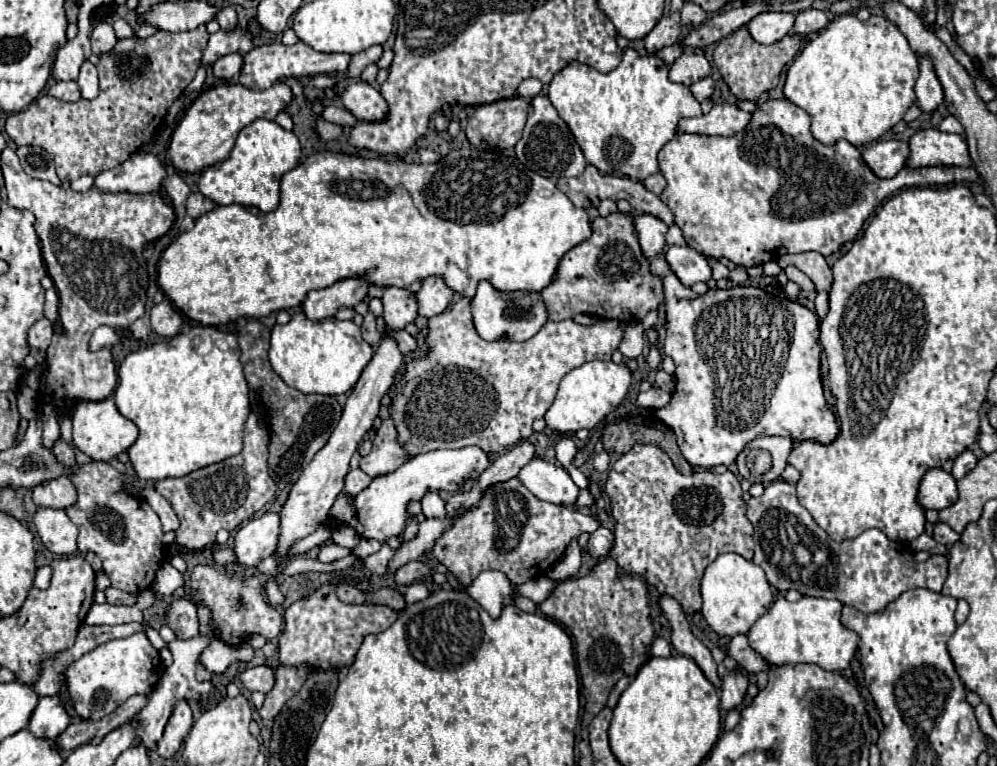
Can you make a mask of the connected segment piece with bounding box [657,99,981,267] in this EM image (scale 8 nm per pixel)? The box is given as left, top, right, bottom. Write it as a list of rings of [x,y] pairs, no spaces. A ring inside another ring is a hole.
[[[767,99],[759,103],[757,109],[751,113],[751,121],[747,123],[745,131],[739,131],[731,137],[677,133],[657,153],[657,161],[659,173],[667,181],[665,191],[659,197],[673,211],[675,223],[683,231],[687,245],[697,251],[703,251],[709,257],[725,257],[743,267],[761,265],[781,255],[803,251],[817,251],[827,257],[839,251],[843,243],[853,241],[859,229],[863,227],[865,219],[871,215],[871,211],[883,199],[891,197],[903,187],[981,183],[981,175],[977,175],[977,171],[971,167],[903,167],[893,179],[877,179],[869,165],[861,159],[861,151],[853,147],[849,141],[837,141],[835,145],[823,145],[815,141],[809,131],[807,113],[789,99]],[[823,193],[825,197],[827,193],[831,193],[829,197],[833,197],[835,203],[825,199],[819,209],[813,209],[809,197],[813,197],[815,201]]]

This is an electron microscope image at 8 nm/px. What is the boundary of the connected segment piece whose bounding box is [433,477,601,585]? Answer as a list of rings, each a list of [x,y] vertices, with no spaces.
[[[513,477],[487,487],[479,505],[457,515],[451,527],[435,541],[433,549],[435,559],[447,565],[459,583],[471,583],[483,569],[499,569],[511,583],[525,583],[543,569],[547,573],[565,553],[571,539],[585,531],[593,533],[599,525],[595,515],[537,499],[517,477]]]

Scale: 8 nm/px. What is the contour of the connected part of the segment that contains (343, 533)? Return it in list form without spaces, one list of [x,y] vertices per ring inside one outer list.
[[[337,527],[335,531],[333,531],[333,539],[331,539],[333,543],[337,543],[337,545],[341,545],[341,547],[347,547],[349,551],[353,551],[357,545],[359,545],[359,541],[361,541],[361,537],[351,529],[351,527]]]

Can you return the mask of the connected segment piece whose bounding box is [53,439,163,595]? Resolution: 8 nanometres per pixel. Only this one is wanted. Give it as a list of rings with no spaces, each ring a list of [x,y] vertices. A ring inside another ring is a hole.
[[[59,439],[53,445],[53,455],[59,463],[73,469],[73,485],[77,487],[79,499],[65,513],[79,527],[79,551],[93,551],[103,561],[103,573],[111,579],[111,587],[137,595],[151,587],[157,569],[163,561],[163,527],[159,515],[141,497],[125,495],[121,489],[121,475],[107,463],[79,465],[73,449]]]

